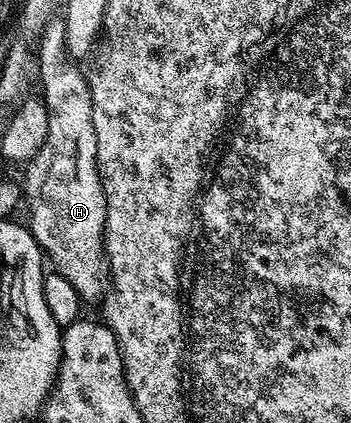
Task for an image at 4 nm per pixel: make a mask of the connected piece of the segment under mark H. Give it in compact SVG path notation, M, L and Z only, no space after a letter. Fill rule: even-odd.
M52 26L48 38L39 35L38 86L44 89L42 101L49 114L49 128L45 143L27 163L28 175L22 181L22 190L32 199L28 202L27 225L34 240L40 245L43 257L53 262L55 273L66 276L70 284L80 293L81 299L99 299L106 290L106 255L104 252L104 221L106 220L106 200L100 184L100 170L96 167L96 141L94 140L94 112L90 100L90 88L83 69L66 61L64 48L64 26Z

